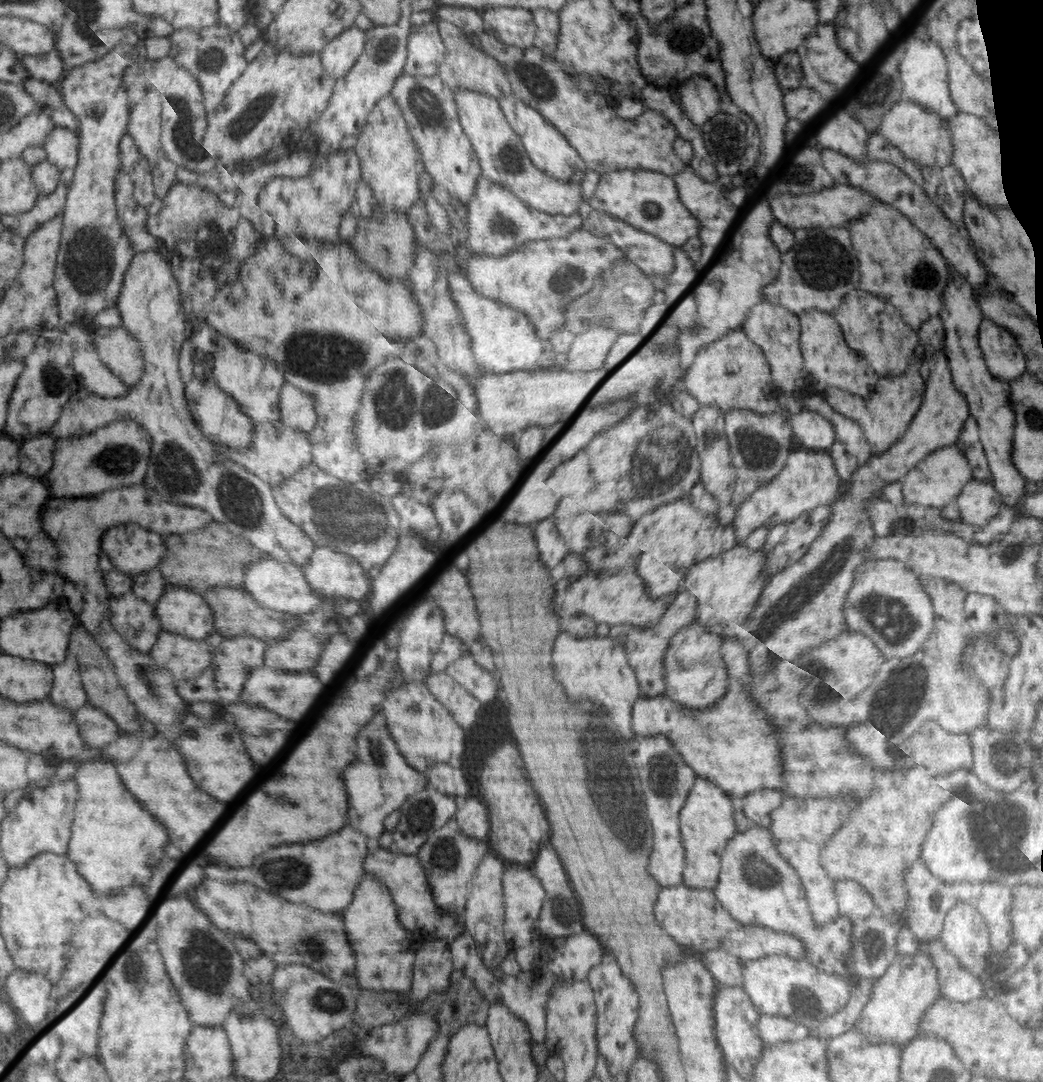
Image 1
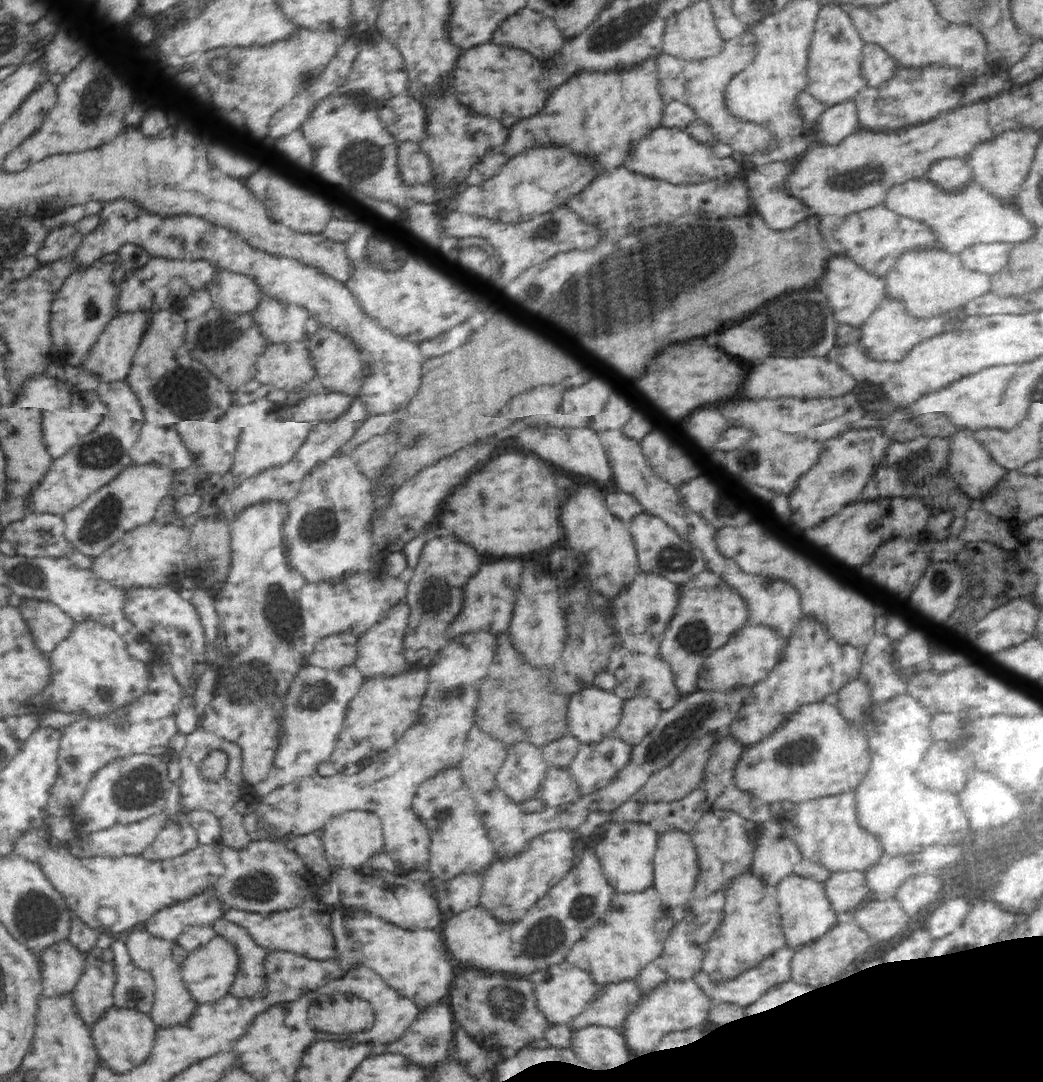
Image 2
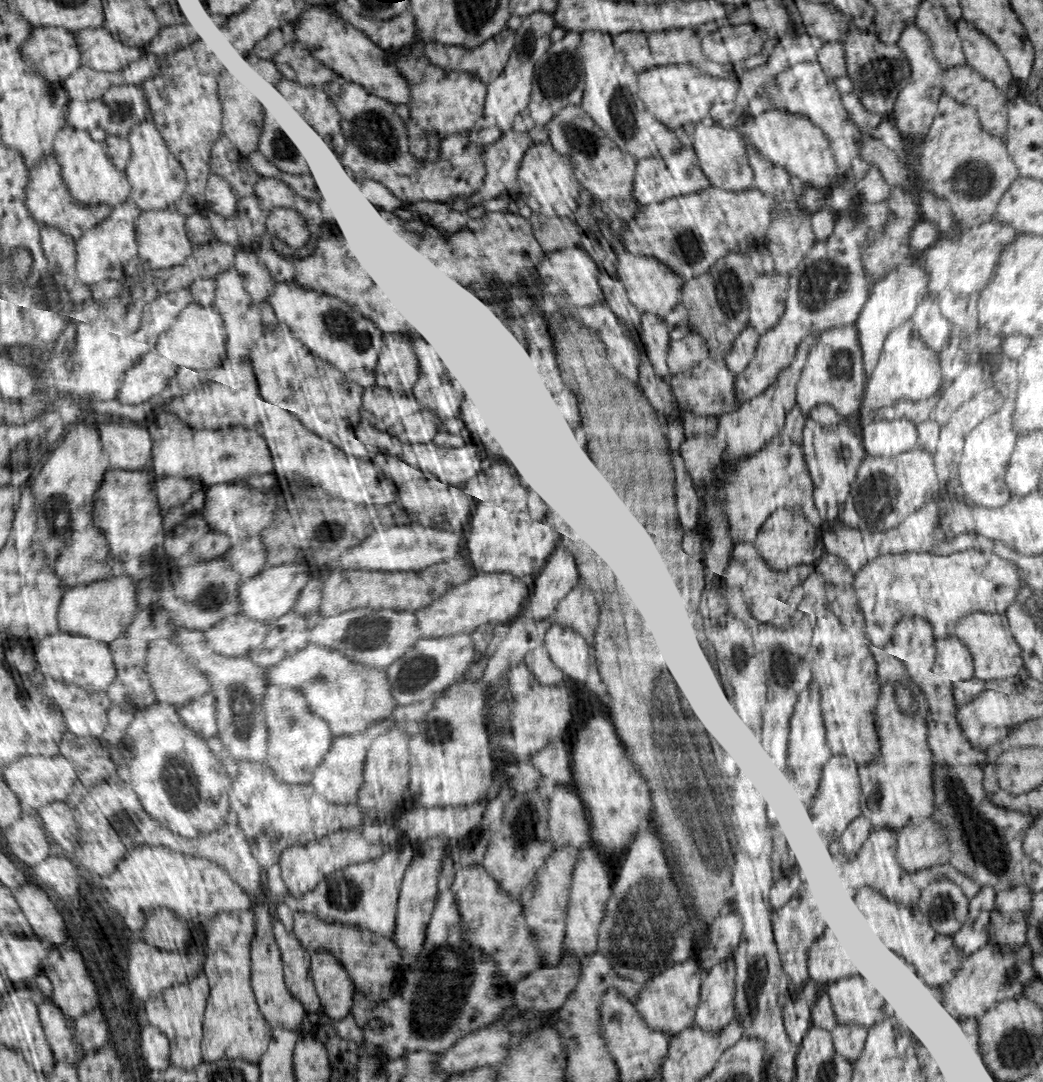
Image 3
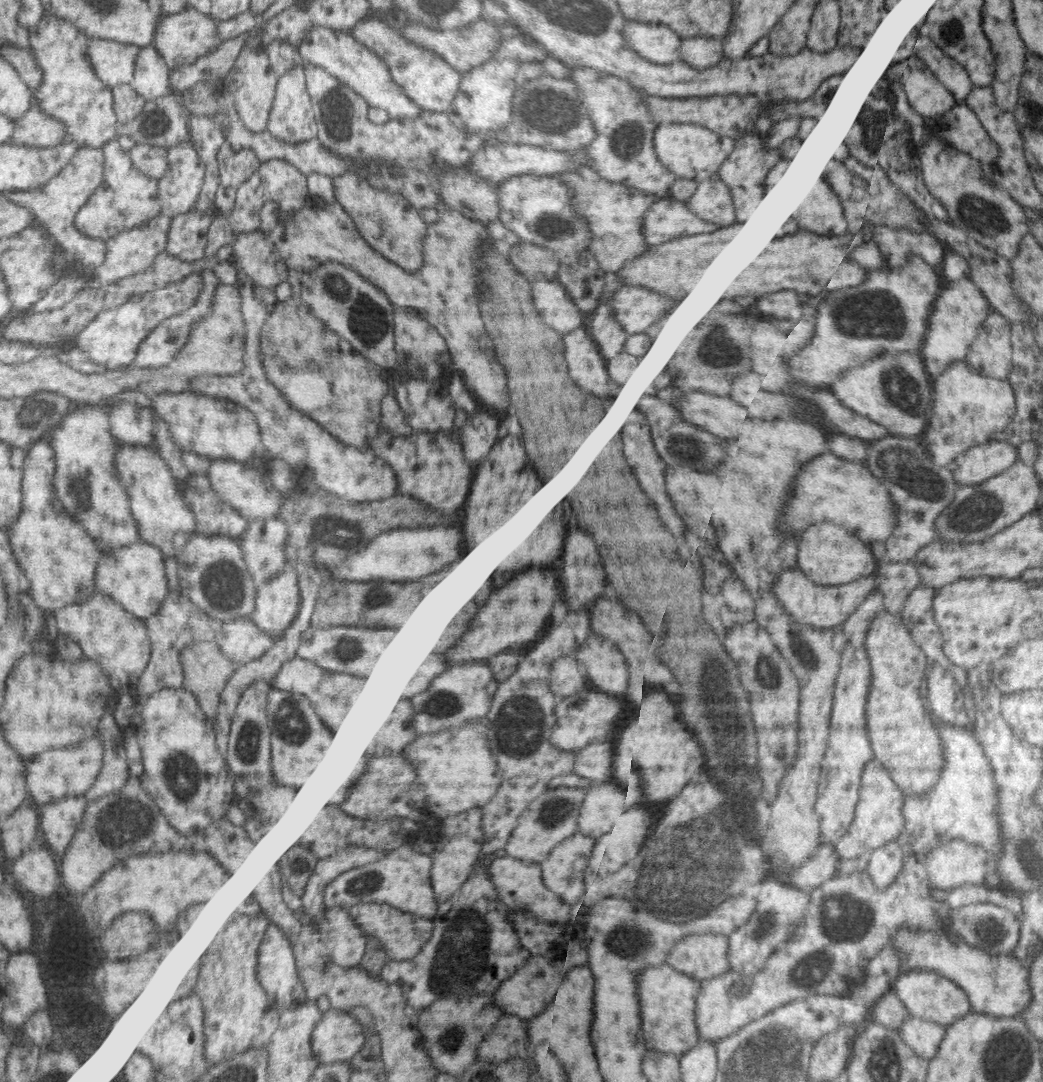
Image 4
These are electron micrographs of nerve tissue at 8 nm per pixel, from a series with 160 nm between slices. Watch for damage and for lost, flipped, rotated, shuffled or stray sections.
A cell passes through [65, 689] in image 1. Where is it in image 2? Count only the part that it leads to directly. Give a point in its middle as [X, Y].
[662, 816]

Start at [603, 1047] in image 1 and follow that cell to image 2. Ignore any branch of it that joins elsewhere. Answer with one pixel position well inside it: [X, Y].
[874, 237]

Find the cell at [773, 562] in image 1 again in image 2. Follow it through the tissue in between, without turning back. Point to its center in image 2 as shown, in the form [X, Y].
[405, 117]

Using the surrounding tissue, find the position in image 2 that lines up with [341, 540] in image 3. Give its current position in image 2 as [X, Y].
[535, 667]

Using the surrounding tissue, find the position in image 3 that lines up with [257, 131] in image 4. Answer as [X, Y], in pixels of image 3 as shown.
[250, 142]

